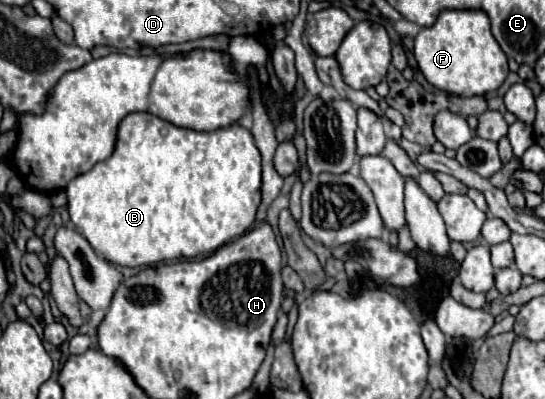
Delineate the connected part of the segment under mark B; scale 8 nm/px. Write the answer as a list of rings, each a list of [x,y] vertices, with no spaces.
[[[129,113],[127,117],[123,117],[123,121],[119,123],[117,129],[117,143],[115,143],[115,151],[109,159],[97,163],[93,169],[89,169],[87,173],[81,173],[77,177],[73,177],[69,181],[69,185],[65,187],[67,199],[69,199],[69,215],[73,225],[81,231],[81,235],[91,243],[91,247],[109,263],[121,265],[121,267],[145,267],[145,265],[155,265],[159,261],[171,261],[171,259],[179,259],[179,257],[197,257],[203,253],[213,253],[219,247],[223,247],[225,243],[245,235],[253,223],[255,223],[255,215],[257,209],[261,205],[261,185],[263,185],[263,177],[261,177],[261,153],[255,145],[255,139],[251,135],[251,131],[247,131],[241,125],[229,125],[225,129],[217,129],[217,131],[193,131],[193,129],[183,129],[183,127],[175,127],[169,121],[163,121],[151,113]]]

